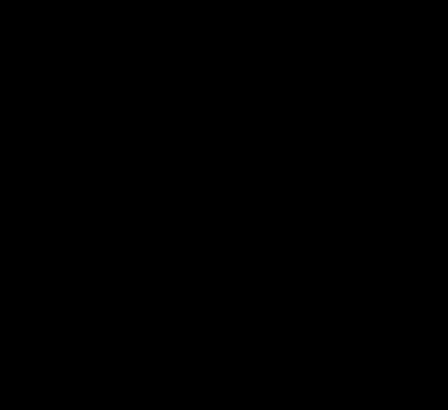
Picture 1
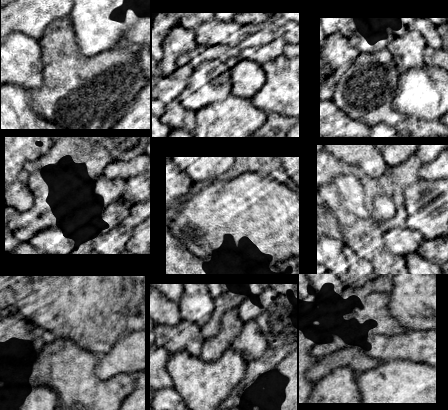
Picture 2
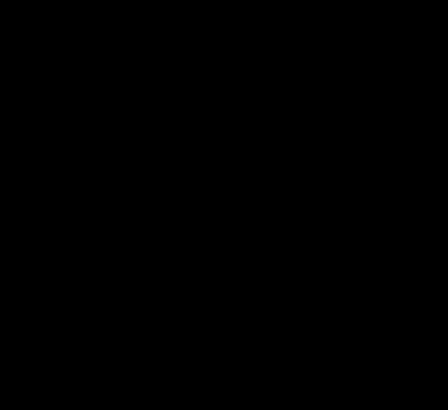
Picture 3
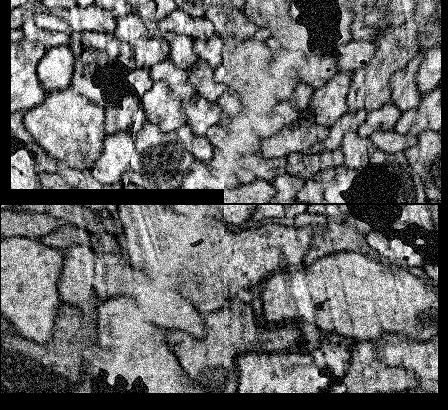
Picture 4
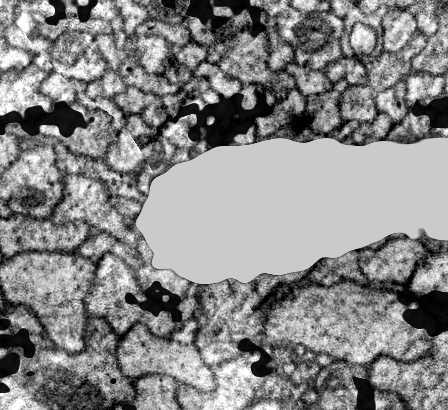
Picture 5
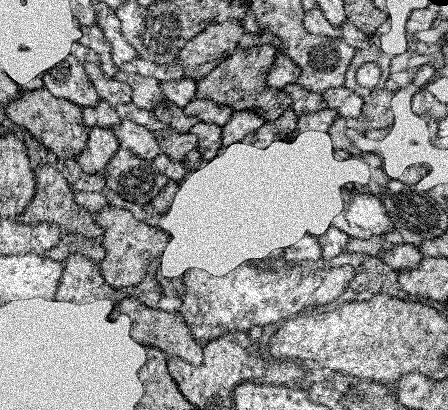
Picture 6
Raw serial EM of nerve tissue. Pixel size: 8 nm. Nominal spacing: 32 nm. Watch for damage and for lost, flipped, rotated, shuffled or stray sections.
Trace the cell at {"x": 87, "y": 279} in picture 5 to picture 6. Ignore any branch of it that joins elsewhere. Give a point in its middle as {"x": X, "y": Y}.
{"x": 21, "y": 286}

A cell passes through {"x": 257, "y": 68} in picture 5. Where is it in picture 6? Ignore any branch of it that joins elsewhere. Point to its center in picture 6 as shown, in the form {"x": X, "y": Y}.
{"x": 238, "y": 76}

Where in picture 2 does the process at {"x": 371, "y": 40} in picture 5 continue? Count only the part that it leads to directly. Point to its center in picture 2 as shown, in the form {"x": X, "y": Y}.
{"x": 384, "y": 208}

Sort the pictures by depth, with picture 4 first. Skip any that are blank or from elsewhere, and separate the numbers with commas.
4, 2, 6, 5

